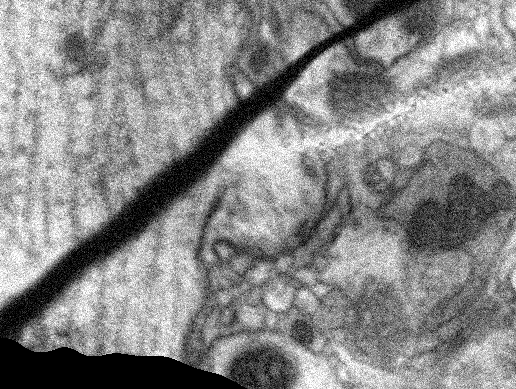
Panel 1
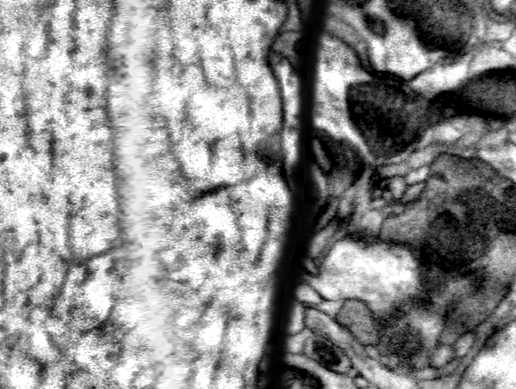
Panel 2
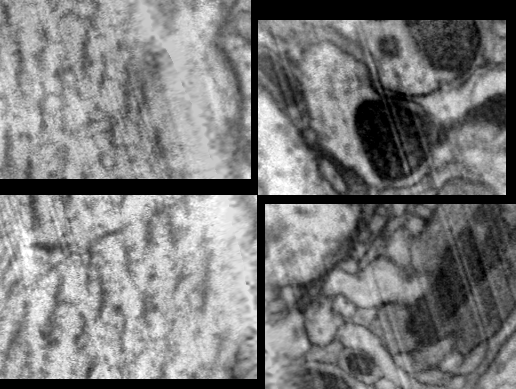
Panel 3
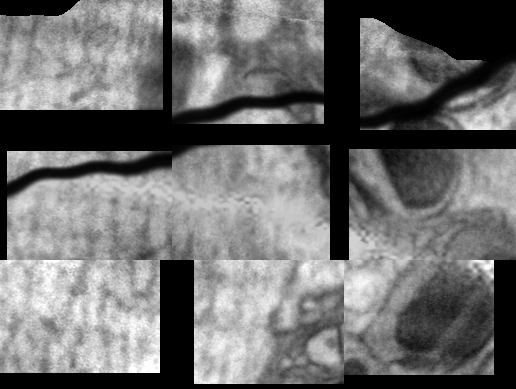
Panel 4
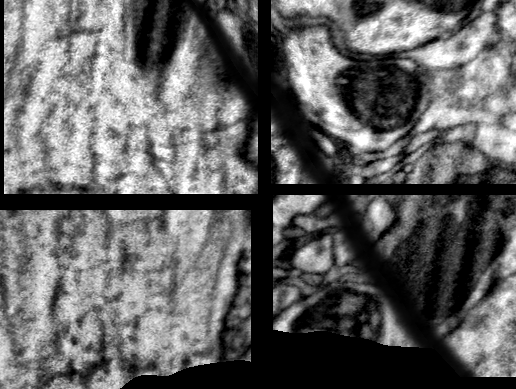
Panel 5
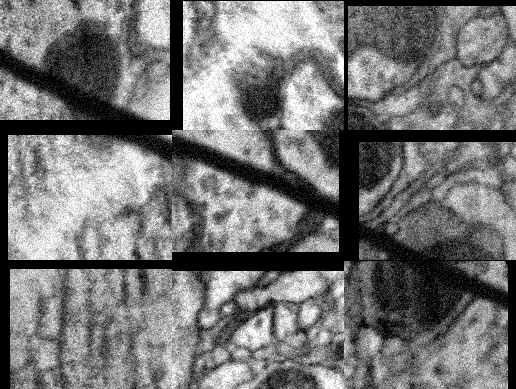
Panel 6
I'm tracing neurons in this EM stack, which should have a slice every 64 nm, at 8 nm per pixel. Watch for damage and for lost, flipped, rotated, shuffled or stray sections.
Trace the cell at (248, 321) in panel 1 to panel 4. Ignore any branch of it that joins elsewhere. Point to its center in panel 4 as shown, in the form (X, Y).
(324, 348)

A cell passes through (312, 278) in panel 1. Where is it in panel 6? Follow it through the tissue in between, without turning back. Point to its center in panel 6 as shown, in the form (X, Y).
(309, 312)

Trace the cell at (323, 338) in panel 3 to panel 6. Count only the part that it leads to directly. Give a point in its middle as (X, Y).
(285, 317)

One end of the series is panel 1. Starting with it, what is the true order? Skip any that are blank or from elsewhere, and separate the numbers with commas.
1, 2, 3, 4, 5, 6

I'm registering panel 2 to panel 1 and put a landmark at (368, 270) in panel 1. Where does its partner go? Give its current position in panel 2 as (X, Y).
(378, 283)

